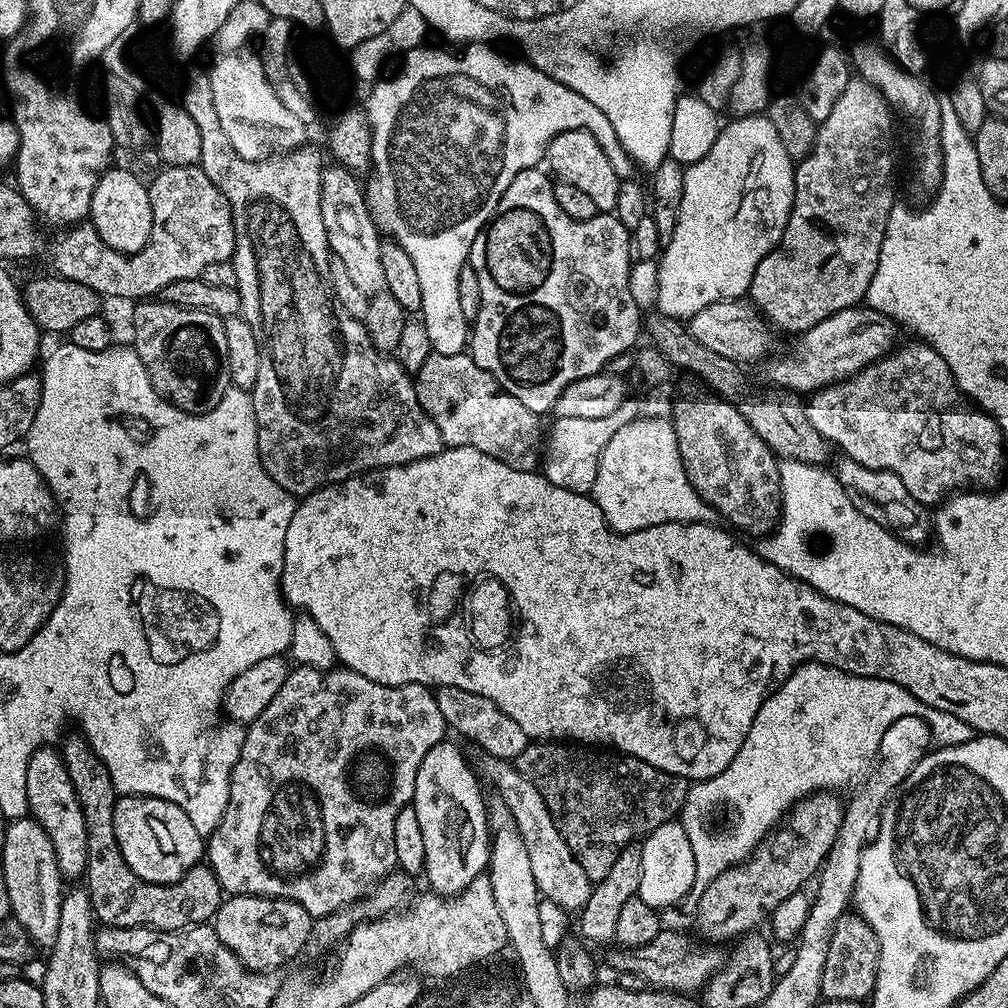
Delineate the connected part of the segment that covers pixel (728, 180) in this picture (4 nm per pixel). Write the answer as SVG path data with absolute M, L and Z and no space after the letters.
M744 114L733 124L725 123L710 152L685 167L682 204L674 234L665 243L662 258L658 260L655 309L664 316L687 320L716 301L741 299L752 284L754 270L776 248L785 232L795 189L795 163L767 115Z

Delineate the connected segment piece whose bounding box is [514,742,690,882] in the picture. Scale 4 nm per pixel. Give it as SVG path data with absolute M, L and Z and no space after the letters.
M530 742L514 763L516 769L535 786L538 794L542 794L542 802L546 802L566 846L570 846L578 866L586 870L588 879L593 882L599 882L610 874L610 868L618 862L627 844L647 836L658 826L675 821L684 808L690 787L689 781L658 770L633 756L609 754L568 742Z

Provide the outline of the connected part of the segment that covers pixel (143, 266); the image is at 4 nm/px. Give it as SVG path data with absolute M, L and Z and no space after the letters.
M197 165L190 166L174 166L173 168L161 167L161 172L157 174L156 181L148 184L148 193L150 194L150 206L152 207L152 229L150 230L150 238L146 242L146 246L137 252L119 252L110 246L106 246L106 242L102 242L102 238L98 234L98 230L90 222L81 222L75 226L69 227L56 241L52 244L52 268L51 271L59 277L64 277L70 282L82 283L88 286L90 290L94 290L101 298L113 296L116 300L132 300L131 302L143 302L149 298L155 297L163 288L170 286L170 282L182 282L183 280L199 280L204 275L206 266L214 266L214 262L226 262L231 260L236 252L236 231L234 230L234 222L232 221L232 211L228 205L227 198L222 194L222 190L218 190L218 186L214 186L214 182L210 182L210 178L206 178L206 174Z

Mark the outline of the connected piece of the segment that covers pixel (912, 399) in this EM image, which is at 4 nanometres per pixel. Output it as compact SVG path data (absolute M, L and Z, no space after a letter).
M923 342L903 344L855 376L811 393L804 406L810 426L814 426L814 430L818 430L818 434L822 434L829 444L854 462L874 470L898 474L906 490L926 506L939 505L961 490L995 489L1005 479L1006 437L998 422L989 412L969 403L942 354Z

